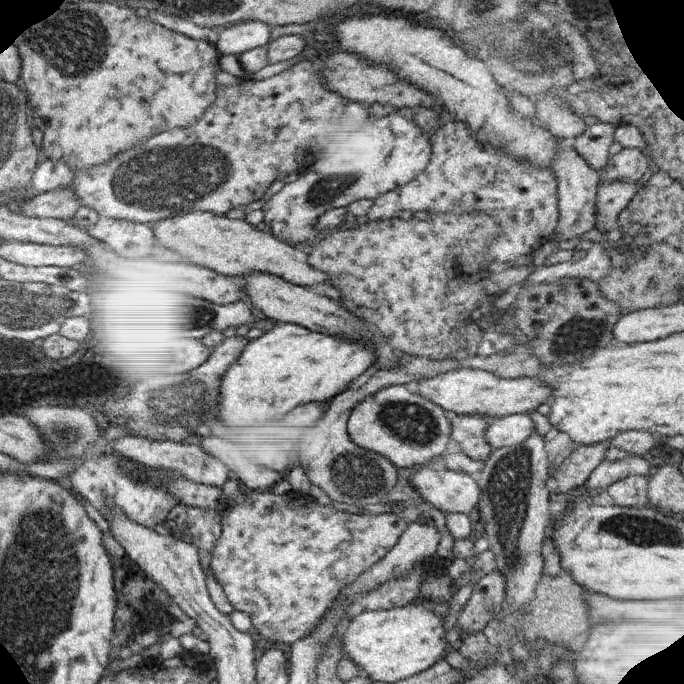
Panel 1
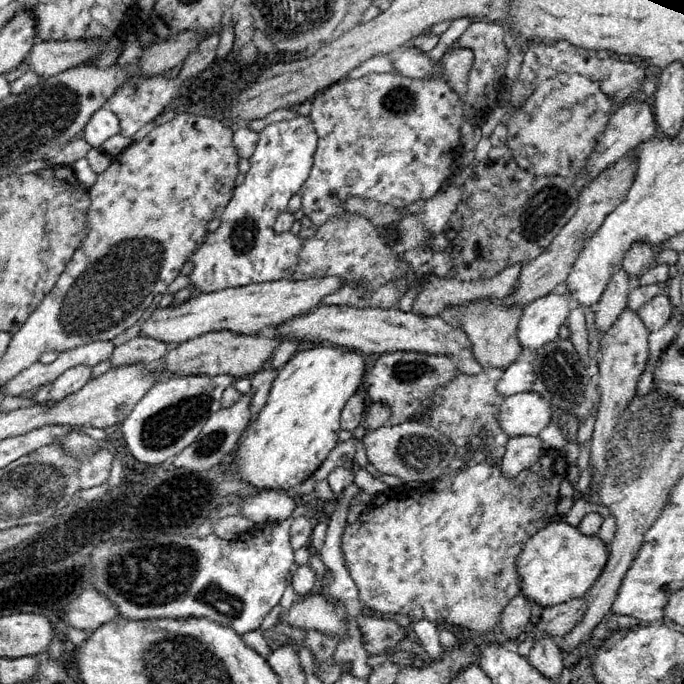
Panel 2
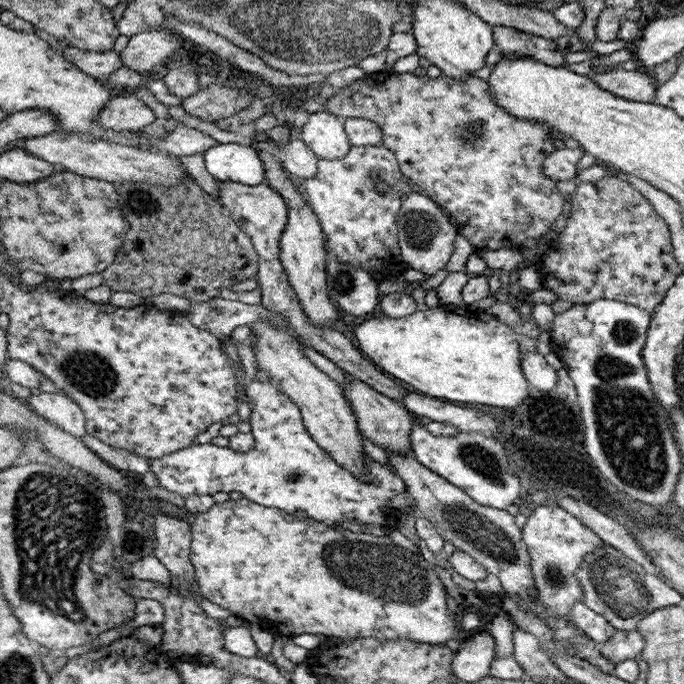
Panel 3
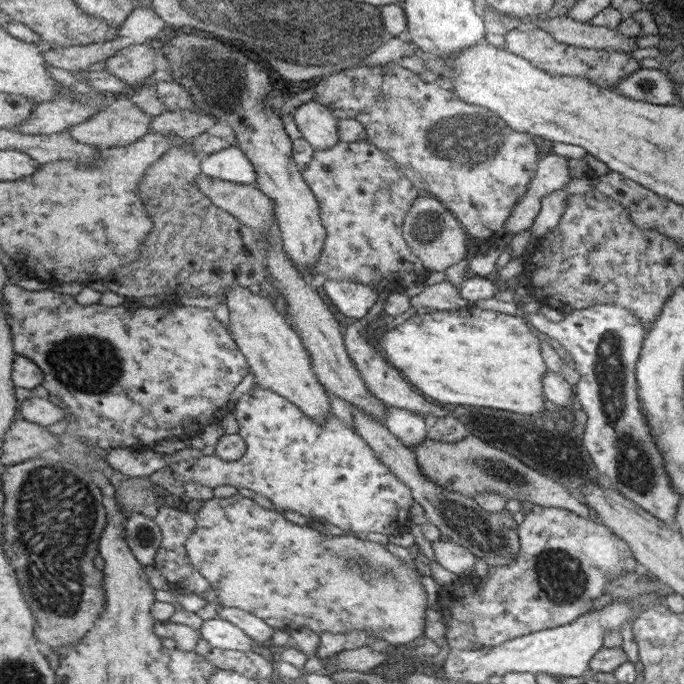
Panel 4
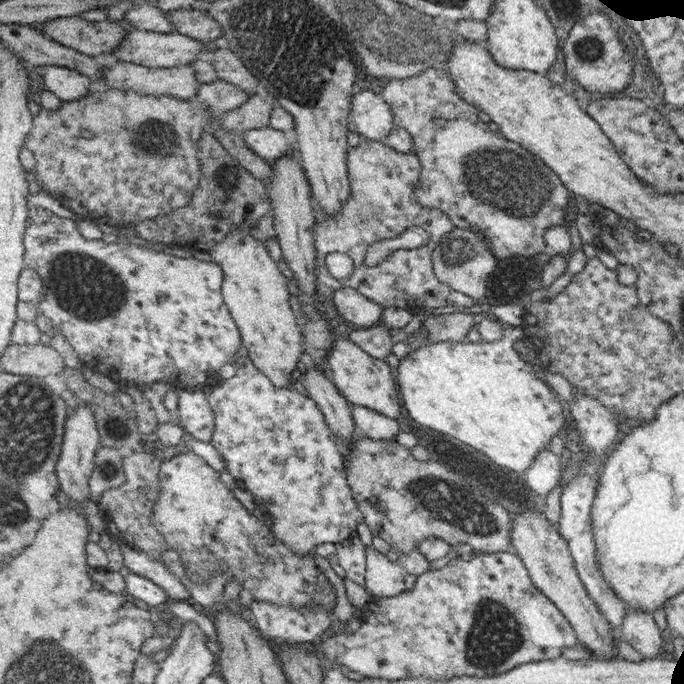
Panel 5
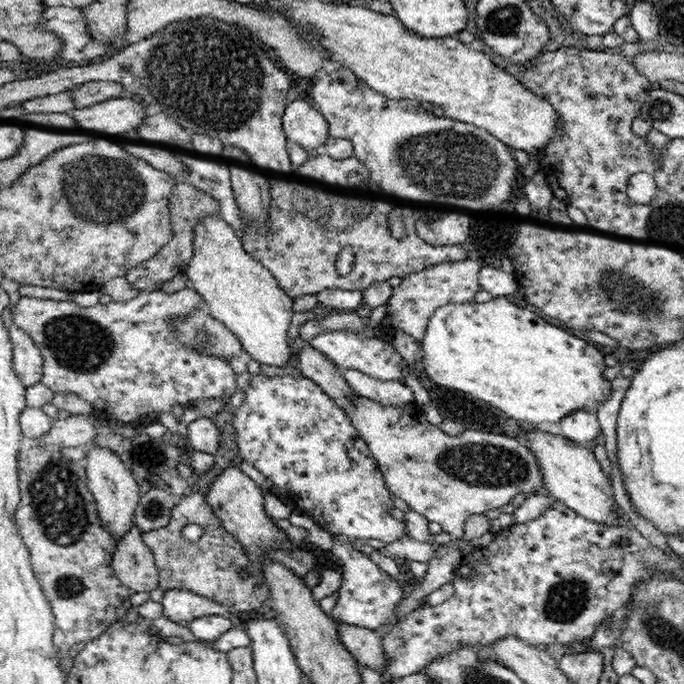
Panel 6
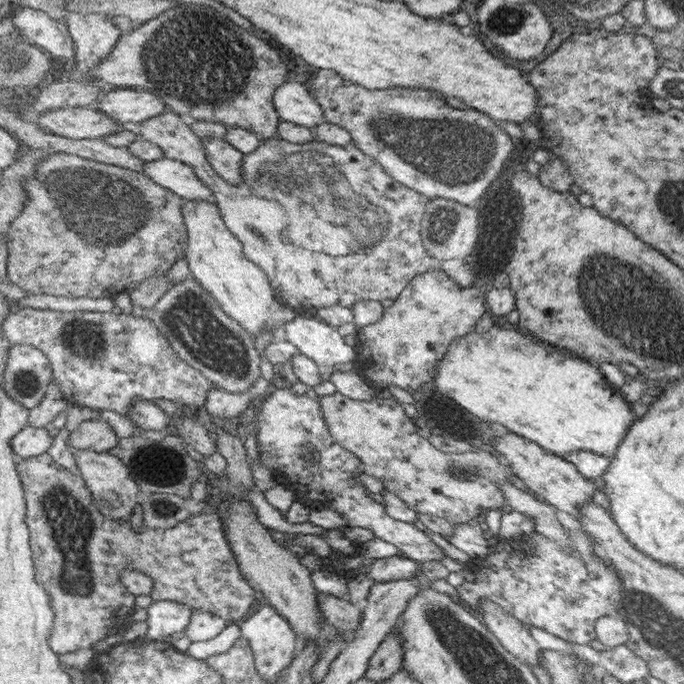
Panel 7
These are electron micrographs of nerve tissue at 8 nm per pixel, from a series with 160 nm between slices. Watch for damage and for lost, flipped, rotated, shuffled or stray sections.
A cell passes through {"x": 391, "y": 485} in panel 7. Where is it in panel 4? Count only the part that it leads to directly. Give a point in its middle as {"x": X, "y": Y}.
{"x": 470, "y": 466}

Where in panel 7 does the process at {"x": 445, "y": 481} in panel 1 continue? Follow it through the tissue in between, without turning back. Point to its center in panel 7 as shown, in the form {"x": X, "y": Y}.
{"x": 295, "y": 106}

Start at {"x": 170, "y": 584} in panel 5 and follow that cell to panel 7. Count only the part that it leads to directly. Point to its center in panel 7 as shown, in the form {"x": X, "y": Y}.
{"x": 165, "y": 618}

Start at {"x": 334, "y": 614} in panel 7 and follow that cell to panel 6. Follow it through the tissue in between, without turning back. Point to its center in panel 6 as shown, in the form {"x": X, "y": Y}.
{"x": 367, "y": 645}

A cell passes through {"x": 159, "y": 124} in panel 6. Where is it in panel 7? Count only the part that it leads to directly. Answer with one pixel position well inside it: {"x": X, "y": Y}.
{"x": 321, "y": 219}

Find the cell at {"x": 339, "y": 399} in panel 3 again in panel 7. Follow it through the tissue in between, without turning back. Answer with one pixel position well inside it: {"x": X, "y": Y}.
{"x": 217, "y": 259}

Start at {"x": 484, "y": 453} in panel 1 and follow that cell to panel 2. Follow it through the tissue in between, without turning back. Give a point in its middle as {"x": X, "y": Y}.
{"x": 491, "y": 327}

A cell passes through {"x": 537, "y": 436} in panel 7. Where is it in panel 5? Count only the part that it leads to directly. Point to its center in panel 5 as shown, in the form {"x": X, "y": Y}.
{"x": 486, "y": 395}

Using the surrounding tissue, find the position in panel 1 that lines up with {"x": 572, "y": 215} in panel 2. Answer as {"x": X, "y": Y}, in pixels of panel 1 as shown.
{"x": 602, "y": 359}

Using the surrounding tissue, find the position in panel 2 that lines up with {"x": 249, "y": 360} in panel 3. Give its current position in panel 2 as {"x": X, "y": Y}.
{"x": 363, "y": 250}

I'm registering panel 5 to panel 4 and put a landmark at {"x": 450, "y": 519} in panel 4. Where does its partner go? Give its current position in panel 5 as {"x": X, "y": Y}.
{"x": 400, "y": 541}

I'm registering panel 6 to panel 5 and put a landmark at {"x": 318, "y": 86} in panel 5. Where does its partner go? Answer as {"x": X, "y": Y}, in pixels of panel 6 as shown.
{"x": 250, "y": 115}

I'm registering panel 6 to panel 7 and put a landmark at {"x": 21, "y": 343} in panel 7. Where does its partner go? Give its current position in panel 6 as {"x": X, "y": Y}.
{"x": 12, "y": 337}

